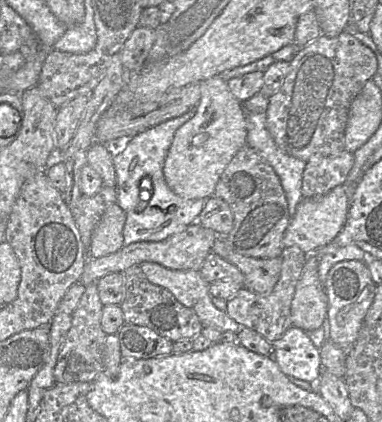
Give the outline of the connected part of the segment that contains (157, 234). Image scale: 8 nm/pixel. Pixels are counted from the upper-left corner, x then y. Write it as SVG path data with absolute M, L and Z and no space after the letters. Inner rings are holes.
M193 107L183 115L169 119L153 126L124 142L126 148L113 156L117 179L117 204L126 213L126 222L123 229L124 246L142 241L163 241L174 234L184 231L189 225L199 223L199 215L207 199L184 199L175 194L167 185L163 167L168 150L172 144L175 132L184 123L194 117L196 108Z

